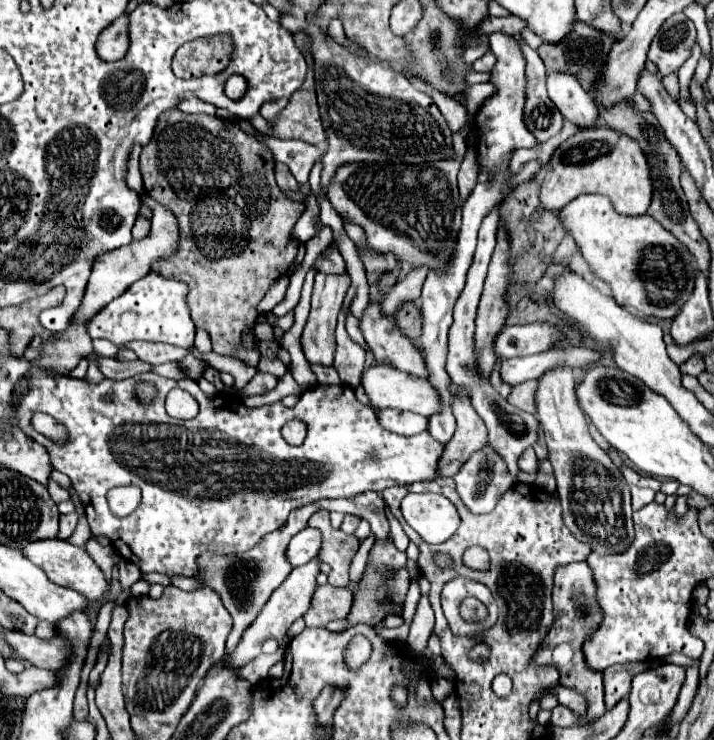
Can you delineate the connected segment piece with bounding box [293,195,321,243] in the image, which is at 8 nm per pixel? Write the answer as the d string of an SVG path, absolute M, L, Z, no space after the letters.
M309 195L307 203L305 203L305 213L299 217L297 225L295 225L295 237L299 243L305 243L309 237L313 237L317 233L317 221L319 221L319 197Z

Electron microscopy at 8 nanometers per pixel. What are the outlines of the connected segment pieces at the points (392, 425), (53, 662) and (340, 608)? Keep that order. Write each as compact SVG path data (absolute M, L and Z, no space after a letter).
M383 409L377 413L377 423L393 433L413 435L427 429L427 419L417 413L405 413L397 409Z
M5 629L3 639L9 643L9 647L13 649L13 653L19 659L23 659L35 667L55 671L55 669L63 667L71 657L69 645L57 635L53 639L43 641L43 639L37 639L35 635Z
M319 585L315 589L315 595L313 595L313 601L311 601L311 607L309 611L303 615L307 627L325 627L327 623L335 621L335 619L343 619L349 615L351 611L351 603L353 603L353 597L349 597L349 589L337 589L333 585Z

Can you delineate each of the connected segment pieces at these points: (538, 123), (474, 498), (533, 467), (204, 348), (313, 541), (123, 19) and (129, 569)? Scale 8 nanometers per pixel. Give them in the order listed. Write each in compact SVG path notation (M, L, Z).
M519 39L521 53L527 61L527 103L525 103L525 125L541 141L549 141L563 127L563 115L553 105L545 89L545 65L535 49L531 49L523 39Z
M489 445L485 451L473 453L453 479L457 493L471 513L493 511L503 493L513 485L509 473L505 473L505 463L489 449Z
M527 449L527 451L521 455L519 467L521 467L521 471L525 471L525 473L537 473L537 457L535 457L535 451L533 451L533 449Z
M197 329L195 347L197 347L201 353L211 353L211 337L209 337L209 333L205 333L203 329Z
M305 527L289 543L289 549L287 549L289 563L293 567L305 565L305 561L311 561L313 557L317 557L317 553L321 551L321 545L323 545L321 531L313 527Z
M129 13L119 15L97 39L97 55L103 61L117 61L129 49Z
M121 559L117 563L117 567L119 567L119 583L121 583L121 589L123 591L129 589L135 581L141 579L141 571L139 571L139 567L135 563L131 563L127 559Z

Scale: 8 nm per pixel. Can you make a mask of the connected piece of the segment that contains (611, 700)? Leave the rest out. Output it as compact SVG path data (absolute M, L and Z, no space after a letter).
M629 663L629 665L613 665L603 671L607 709L613 709L623 697L629 695L631 679L645 669L647 669L647 663Z

